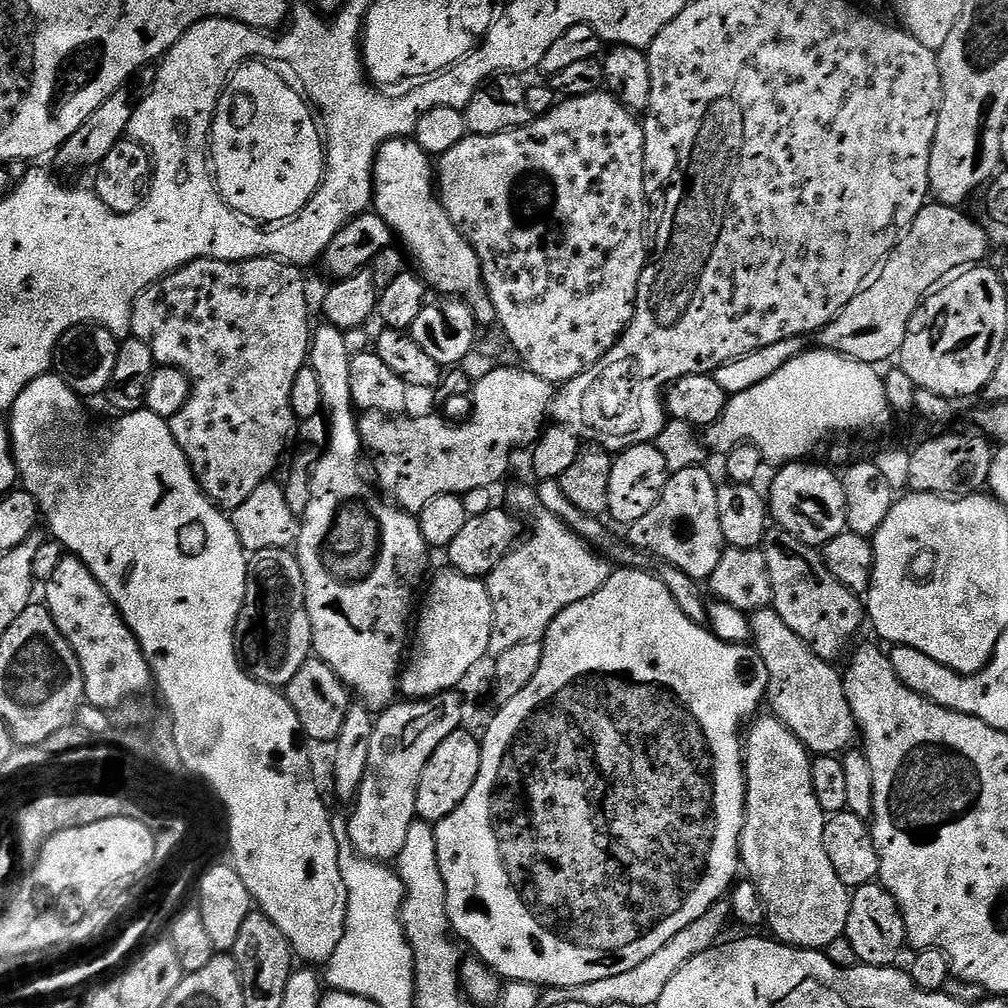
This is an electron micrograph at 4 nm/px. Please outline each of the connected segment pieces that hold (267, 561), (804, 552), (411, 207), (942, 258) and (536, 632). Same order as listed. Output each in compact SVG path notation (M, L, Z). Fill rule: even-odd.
M286 551L248 556L248 585L244 591L244 604L248 606L260 596L260 580L268 580L268 584L272 588L293 588L297 592L297 596L293 600L272 600L268 604L270 611L284 612L285 618L288 619L288 625L280 632L281 656L264 656L261 660L252 660L249 662L248 668L246 664L247 675L255 683L261 684L264 688L277 694L287 693L292 683L298 678L298 674L302 674L302 666L306 666L306 662L313 659L314 656L310 614L306 610L303 595L300 595L306 586L306 574L303 563L297 557L295 560L292 555L291 551Z
M768 531L762 551L773 588L771 607L782 614L782 622L786 622L786 626L790 626L790 630L794 630L818 658L836 662L844 651L849 651L848 643L855 638L860 623L865 623L866 608L861 597L830 574L823 555L813 545L794 538L789 532Z
M412 138L385 140L376 154L376 163L372 166L372 186L376 215L383 218L398 237L411 263L413 260L417 264L415 267L429 289L444 298L467 298L471 303L473 314L476 315L477 325L495 325L497 323L496 308L482 291L478 254L471 242L464 237L464 233L456 228L451 218L445 214L443 204L434 195L434 164L428 153L423 152Z
M929 202L924 209L914 218L914 222L907 232L900 237L884 267L876 273L871 284L859 292L842 311L826 327L818 333L819 347L830 352L841 352L844 356L854 358L858 362L866 362L873 366L880 366L883 360L888 360L899 353L905 336L908 335L908 323L912 315L920 308L922 301L937 286L943 285L957 270L976 266L988 252L988 240L984 232L968 216L963 216L959 207L939 202Z
M531 487L514 489L512 504L511 507L521 517L529 516L540 529L532 540L532 548L536 552L509 552L486 578L492 607L488 656L492 658L506 654L506 650L510 650L510 646L518 646L518 642L543 641L548 627L558 614L562 614L562 610L566 610L566 606L574 606L574 602L582 602L582 598L598 594L614 571L613 565L608 565L596 553L599 551L593 550L568 525L544 510Z

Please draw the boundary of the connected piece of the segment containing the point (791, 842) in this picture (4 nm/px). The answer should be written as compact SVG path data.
M771 714L764 715L751 721L742 740L746 782L744 825L740 835L742 868L745 873L748 871L747 879L760 893L767 927L772 927L771 935L781 944L788 944L792 948L824 950L830 942L844 936L852 892L844 885L842 878L834 874L834 866L830 866L830 854L826 854L826 814L818 802L818 794L814 794L813 757L781 720Z

